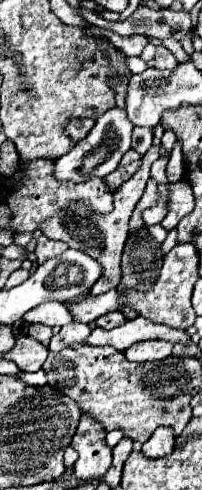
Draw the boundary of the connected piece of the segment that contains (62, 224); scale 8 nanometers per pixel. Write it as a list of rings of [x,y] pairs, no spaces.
[[[152,147],[146,151],[146,155],[142,157],[142,167],[138,169],[138,173],[134,177],[130,177],[124,185],[120,185],[120,189],[114,191],[114,209],[106,215],[98,215],[90,209],[84,209],[84,205],[70,205],[68,209],[58,211],[54,217],[50,217],[48,221],[44,221],[40,225],[40,231],[50,237],[50,239],[58,239],[68,243],[68,247],[72,249],[80,249],[84,253],[88,253],[90,257],[94,257],[96,261],[100,261],[102,269],[104,269],[104,277],[100,277],[100,281],[90,289],[92,295],[102,295],[114,287],[118,287],[120,283],[120,255],[124,249],[124,241],[128,237],[128,221],[130,215],[136,207],[136,203],[140,201],[146,181],[150,177],[150,165],[158,159],[158,147]]]

